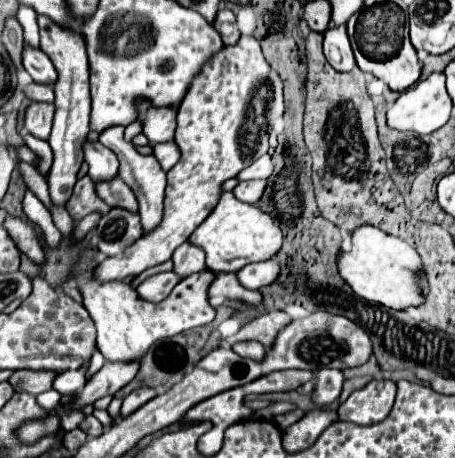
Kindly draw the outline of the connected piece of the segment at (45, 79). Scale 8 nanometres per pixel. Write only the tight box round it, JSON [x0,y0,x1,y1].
[22,47,58,85]

